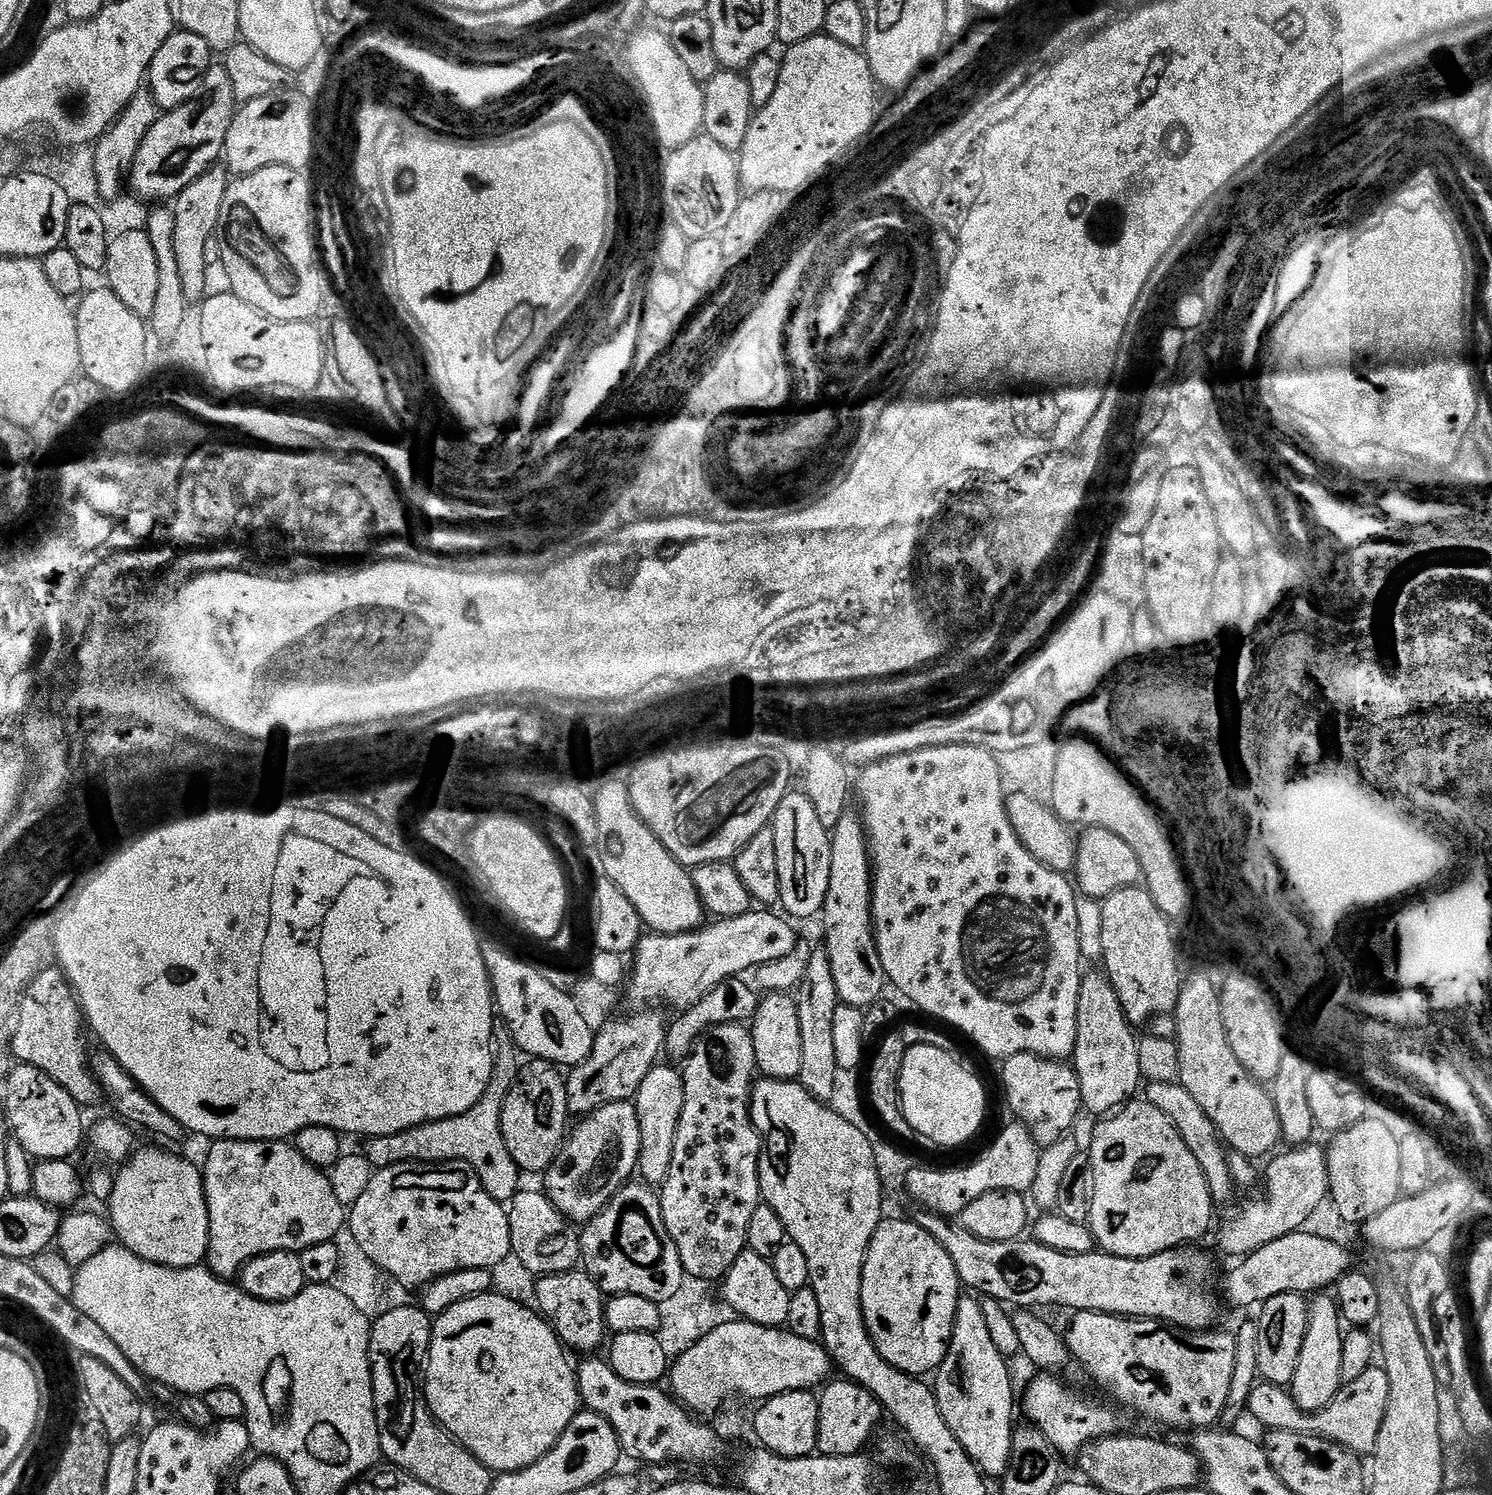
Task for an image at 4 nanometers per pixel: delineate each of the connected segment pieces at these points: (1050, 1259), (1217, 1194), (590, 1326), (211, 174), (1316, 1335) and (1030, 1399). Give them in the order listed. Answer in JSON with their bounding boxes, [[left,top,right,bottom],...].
[[918,1211,1220,1330],[1142,1082,1237,1205],[536,1270,606,1354],[174,166,229,302],[1290,1294,1345,1414],[1024,1374,1117,1457]]

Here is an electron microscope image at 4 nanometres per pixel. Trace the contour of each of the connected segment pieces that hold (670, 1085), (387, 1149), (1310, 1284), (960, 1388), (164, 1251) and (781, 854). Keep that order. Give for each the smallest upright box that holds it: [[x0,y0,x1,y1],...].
[[634,1066,684,1186],[366,1022,522,1202],[1222,1230,1353,1308],[933,1296,1016,1478],[106,1148,210,1268],[770,790,834,921]]

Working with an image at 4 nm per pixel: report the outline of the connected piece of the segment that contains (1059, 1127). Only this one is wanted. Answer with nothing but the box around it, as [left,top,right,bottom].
[1000,1054,1082,1149]

